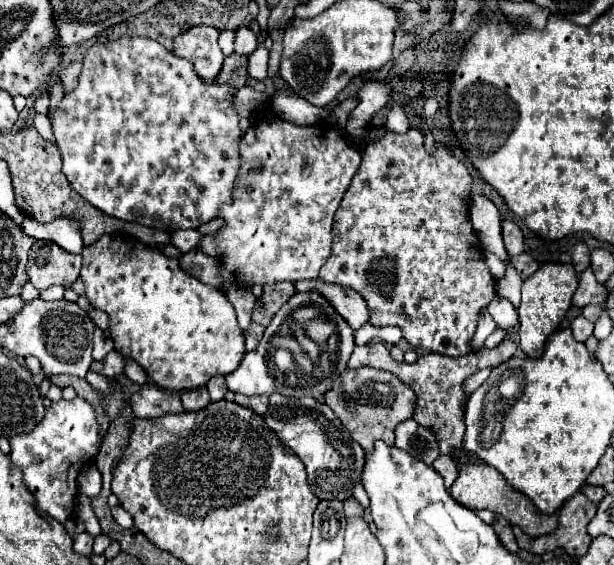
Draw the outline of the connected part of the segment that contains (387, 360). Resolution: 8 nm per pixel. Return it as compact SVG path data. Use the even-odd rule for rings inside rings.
M510 340L500 342L496 348L492 350L476 350L472 354L454 358L454 356L444 356L444 354L424 354L418 358L416 364L406 364L406 362L394 362L388 348L382 342L370 342L366 346L356 346L350 360L348 360L348 368L360 368L360 366L372 366L372 368L380 368L380 370L388 370L392 372L396 378L400 378L404 384L408 384L414 392L416 392L416 410L414 410L414 420L420 422L422 426L428 426L434 430L434 436L438 440L440 446L440 454L450 454L450 448L462 448L462 440L464 440L464 402L468 400L464 390L462 390L462 382L464 378L468 378L470 374L482 370L482 368L494 368L502 362L506 362L508 358L512 358L516 354L516 344Z

